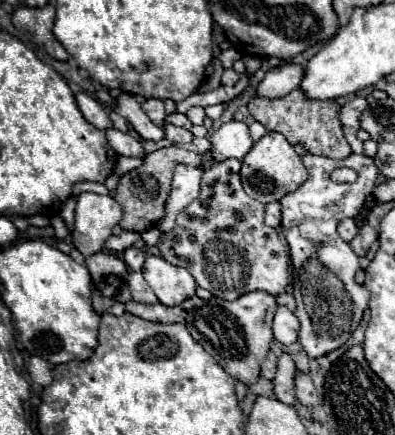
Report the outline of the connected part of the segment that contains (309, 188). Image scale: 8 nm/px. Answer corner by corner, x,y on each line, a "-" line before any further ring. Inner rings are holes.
354,97
342,107
342,127
348,143
352,145
352,155
342,161
328,157
304,155
304,167
308,169
308,179
294,193
280,199
282,203
282,233
290,245
290,259
294,269
294,297
298,301
296,317
300,319
300,345
310,359
318,359
342,347
352,331
360,325
362,315
368,307
368,289
354,281
354,273
360,269
356,253
350,245
336,233
338,221
344,217
356,217
364,205
366,195
374,189
378,169
374,159
362,155
362,141
356,133
360,129
360,115
368,107
364,97
-
338,167
348,167
358,173
358,179
350,185
334,183
330,173

